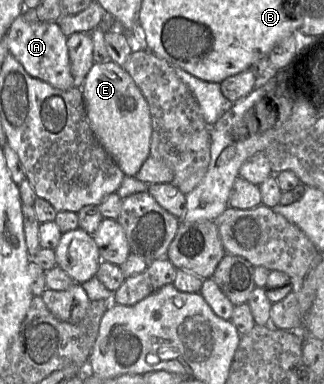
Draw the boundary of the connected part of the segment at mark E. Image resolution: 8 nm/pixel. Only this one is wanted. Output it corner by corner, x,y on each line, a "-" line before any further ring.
113,61
93,64
81,86
90,128
126,176
134,177
150,154
152,124
146,99
132,77

